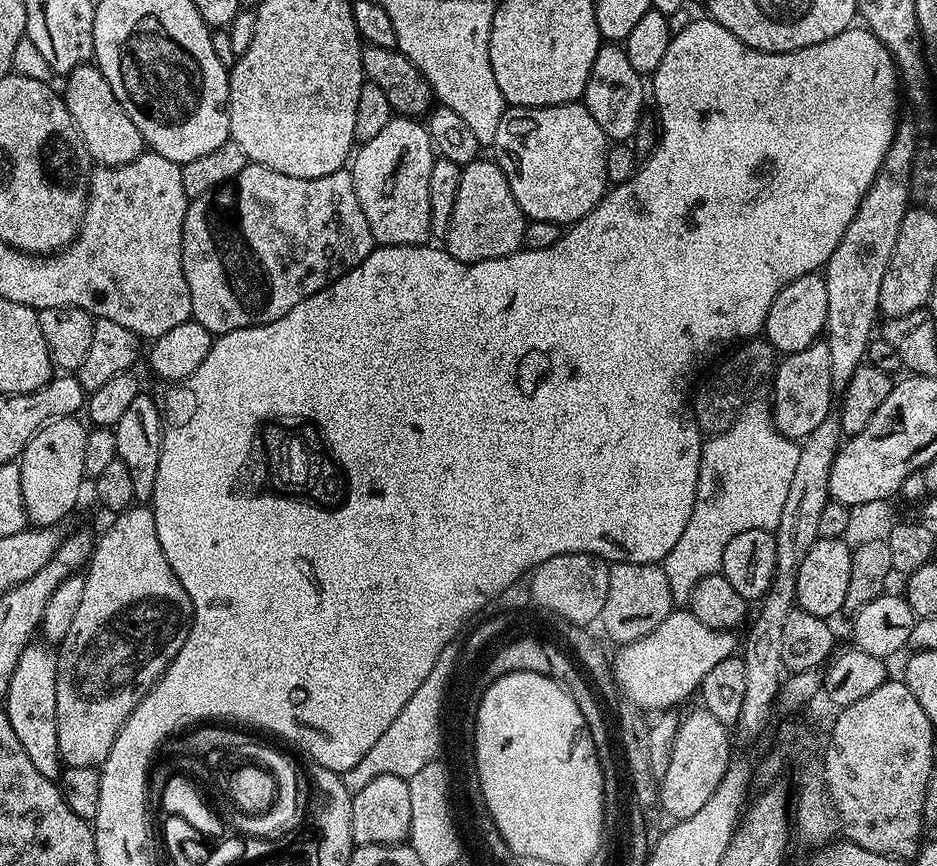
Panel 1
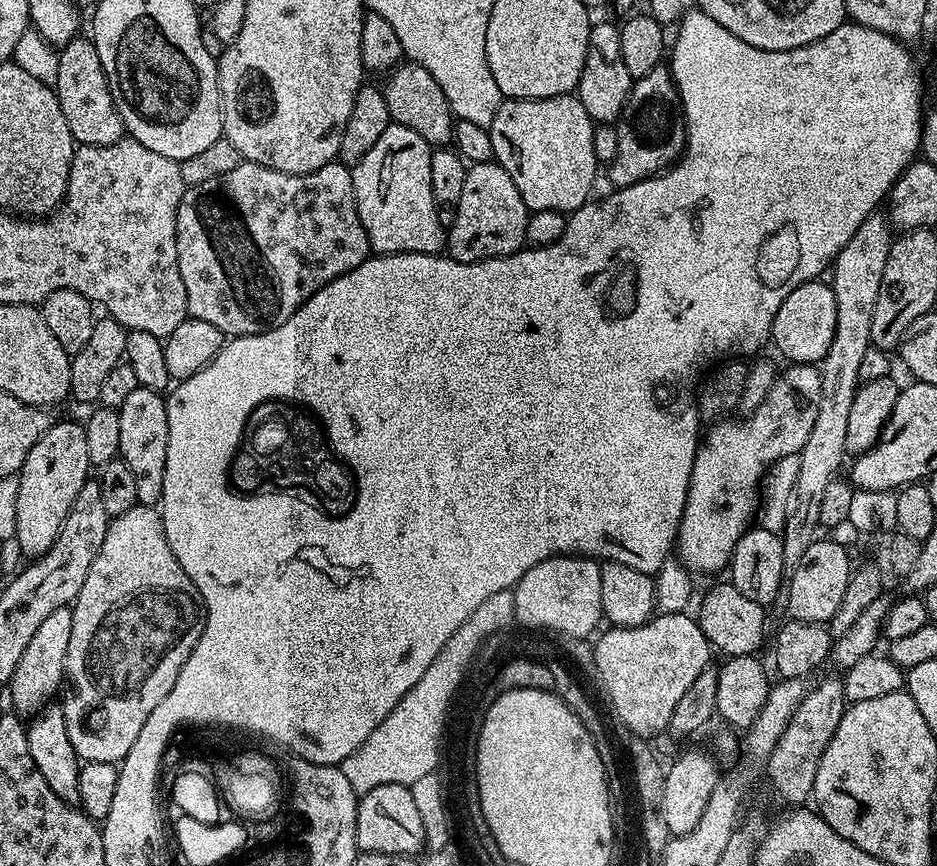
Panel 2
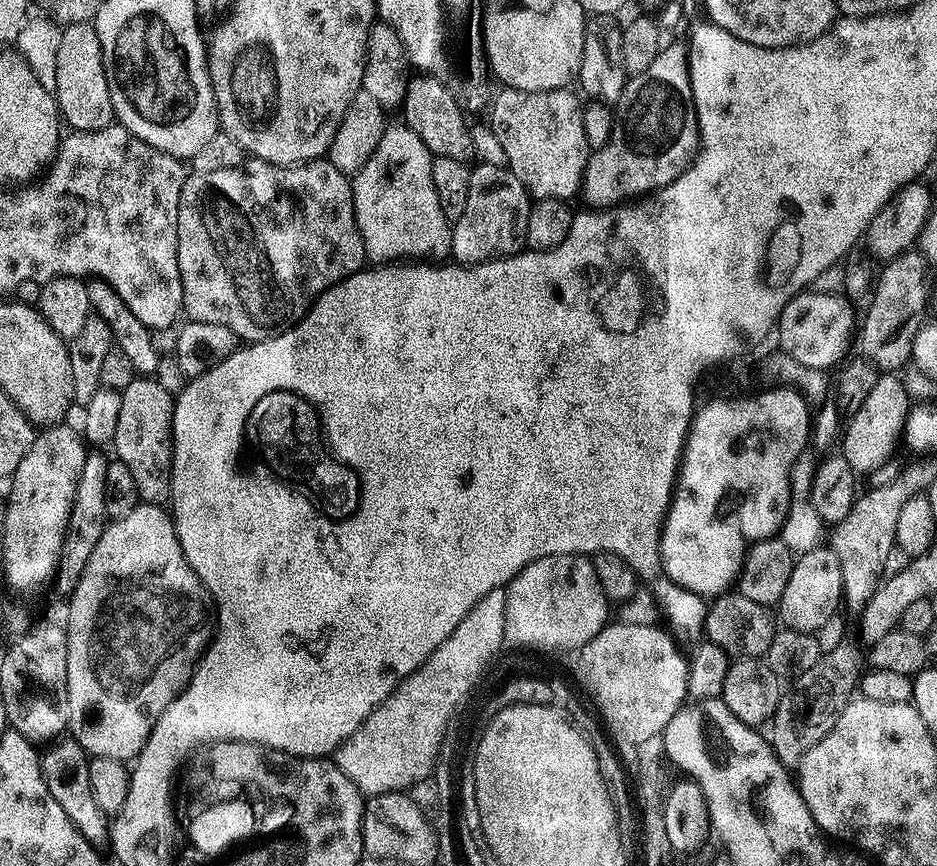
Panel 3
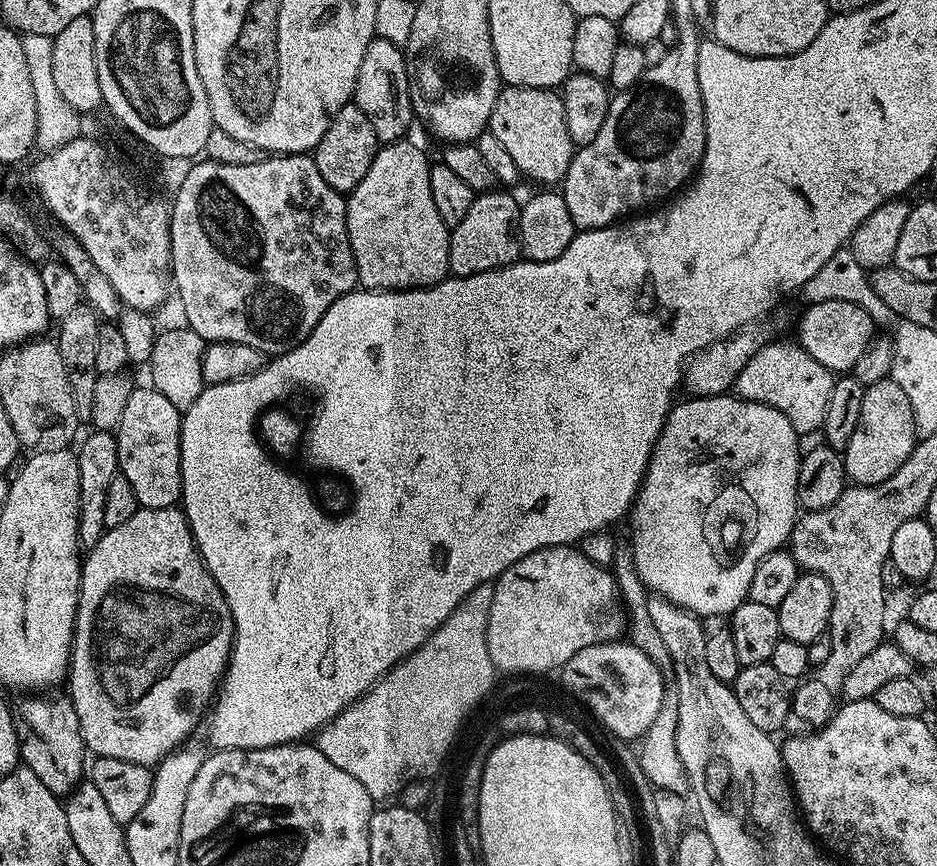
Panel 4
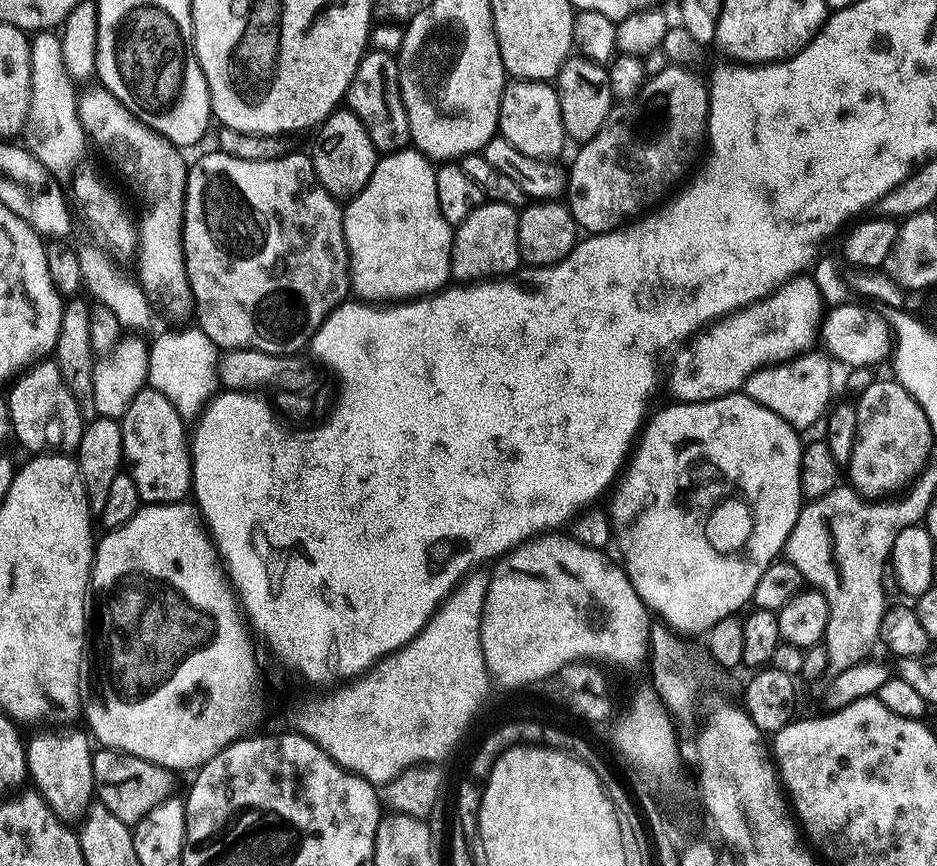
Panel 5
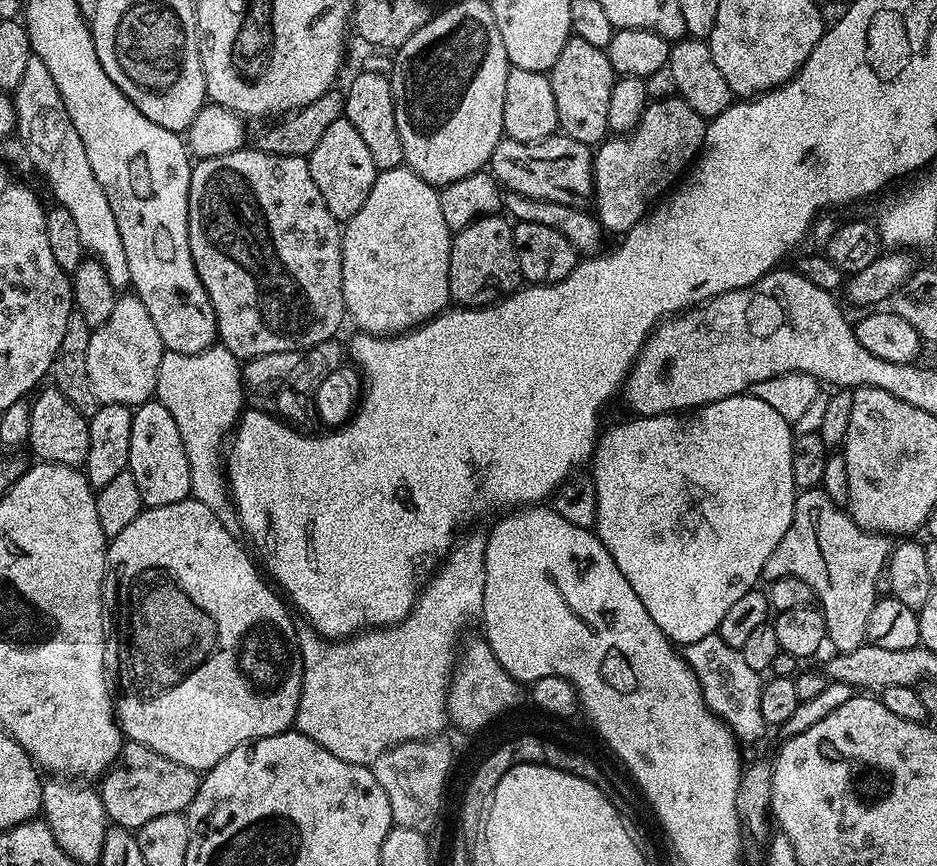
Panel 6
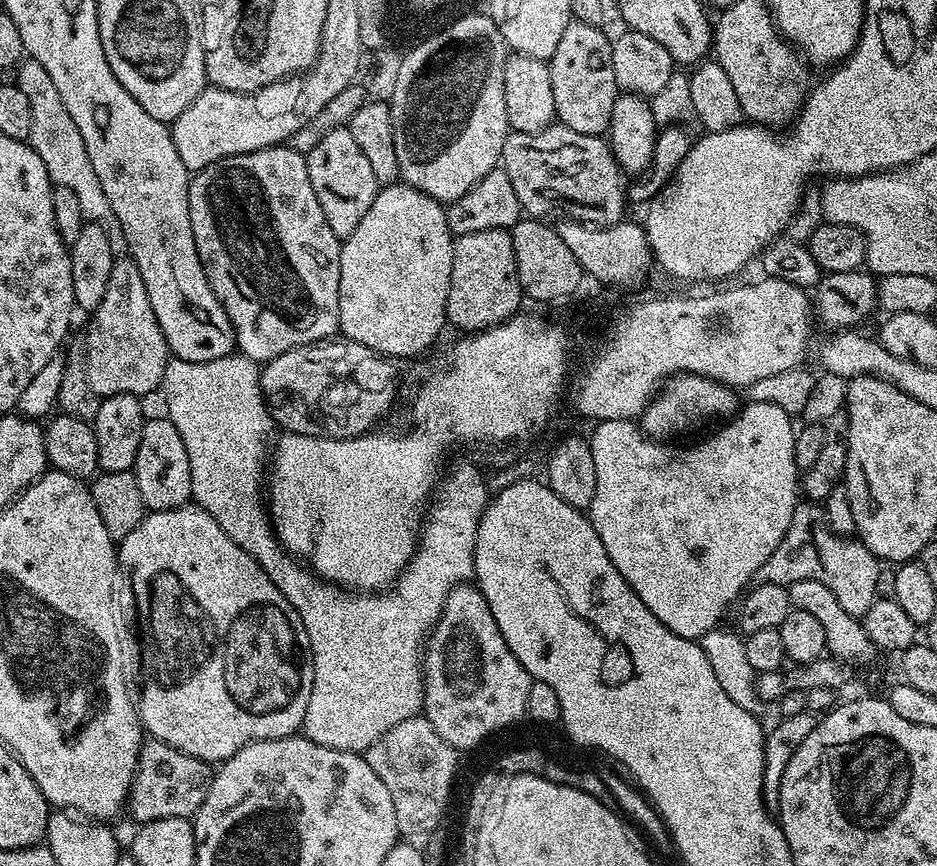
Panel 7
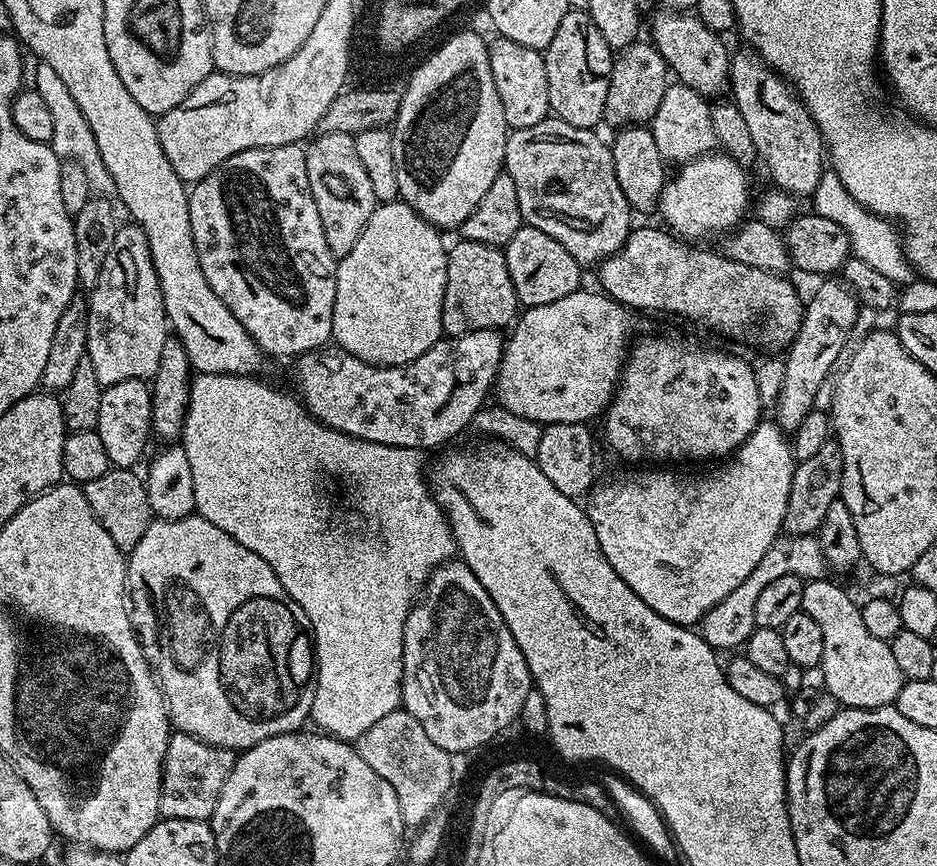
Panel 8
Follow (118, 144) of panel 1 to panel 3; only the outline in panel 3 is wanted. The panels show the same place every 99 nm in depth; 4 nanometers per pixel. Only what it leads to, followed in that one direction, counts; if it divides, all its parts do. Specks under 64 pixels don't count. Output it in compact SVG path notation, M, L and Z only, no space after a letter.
M95 23L70 24L62 31L56 55L56 104L60 107L63 123L73 132L102 130L113 123L110 86L102 62L102 46L98 42Z

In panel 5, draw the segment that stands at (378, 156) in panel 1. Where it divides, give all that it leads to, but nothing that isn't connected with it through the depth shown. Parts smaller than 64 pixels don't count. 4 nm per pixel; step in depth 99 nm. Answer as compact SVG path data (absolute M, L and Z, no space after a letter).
M409 146L401 152L390 152L381 155L374 166L374 174L370 174L370 182L356 196L351 197L343 205L344 237L348 247L348 271L350 273L350 288L357 292L359 299L364 302L409 302L417 298L427 298L443 289L449 283L452 275L452 234L453 225L442 218L442 210L438 206L438 186L436 185L436 168L427 156Z

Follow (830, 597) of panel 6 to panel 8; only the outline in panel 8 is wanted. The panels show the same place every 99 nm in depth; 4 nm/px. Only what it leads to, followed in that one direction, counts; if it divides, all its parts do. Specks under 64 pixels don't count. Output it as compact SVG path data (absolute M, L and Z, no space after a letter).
M781 534L777 536L775 542L770 546L770 550L766 550L766 554L762 554L762 562L758 562L758 566L754 566L754 570L750 570L750 575L739 586L734 586L734 590L730 590L730 594L726 594L726 598L722 598L722 602L715 604L700 620L698 625L700 636L711 648L717 650L723 650L723 648L743 649L748 642L750 618L754 614L754 602L758 602L758 594L762 594L762 590L766 590L766 586L770 586L770 582L774 582L774 578L779 576L799 576L801 580L807 582L821 579L825 572L826 565L822 554L822 546L815 535L790 536Z

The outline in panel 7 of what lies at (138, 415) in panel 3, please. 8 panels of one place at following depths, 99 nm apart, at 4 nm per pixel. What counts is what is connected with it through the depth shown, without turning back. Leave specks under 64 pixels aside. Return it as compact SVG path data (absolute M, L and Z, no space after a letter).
M167 418L145 419L142 442L138 442L138 458L131 470L136 475L138 491L148 512L174 510L192 500L192 479L190 478L190 454L182 443L182 434Z

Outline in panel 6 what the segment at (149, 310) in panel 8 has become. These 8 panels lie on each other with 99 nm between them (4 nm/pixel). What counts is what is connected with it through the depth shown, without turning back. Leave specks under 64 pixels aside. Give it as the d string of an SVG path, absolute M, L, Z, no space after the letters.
M134 294L117 295L110 319L92 329L90 346L86 346L86 374L90 374L90 386L97 401L100 404L139 406L153 399L158 366L162 366L165 351L146 306L142 306Z

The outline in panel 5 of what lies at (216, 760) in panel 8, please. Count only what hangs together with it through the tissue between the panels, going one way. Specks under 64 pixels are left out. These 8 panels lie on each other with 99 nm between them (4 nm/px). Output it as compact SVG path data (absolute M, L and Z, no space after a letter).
M96 750L92 754L92 769L94 770L94 796L97 801L114 814L114 818L121 820L123 824L134 826L144 816L148 816L159 804L173 799L176 788L176 780L173 769L163 768L154 762L146 762L146 758L131 756L125 752L115 750Z

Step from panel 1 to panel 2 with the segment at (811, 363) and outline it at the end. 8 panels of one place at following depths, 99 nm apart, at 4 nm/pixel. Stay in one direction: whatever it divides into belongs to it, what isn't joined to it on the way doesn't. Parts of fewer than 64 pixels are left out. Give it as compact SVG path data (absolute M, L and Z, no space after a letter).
M789 363L787 367L785 372L783 369L777 375L774 386L770 386L770 394L766 394L764 401L745 415L748 416L745 420L725 418L713 423L709 427L712 429L703 433L702 443L696 449L680 533L677 534L675 542L680 563L693 573L720 572L729 567L738 538L747 532L757 519L766 470L782 458L799 454L806 446L806 438L810 438L810 430L814 430L814 422L818 419L818 406L822 402L820 369L810 364L794 363Z

